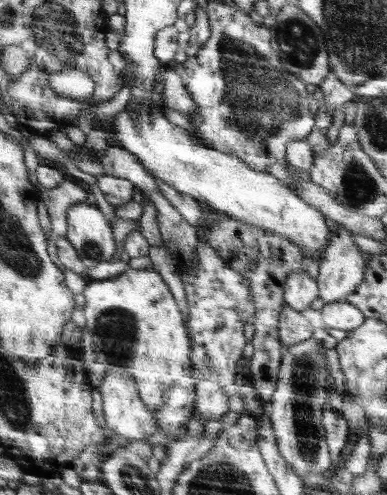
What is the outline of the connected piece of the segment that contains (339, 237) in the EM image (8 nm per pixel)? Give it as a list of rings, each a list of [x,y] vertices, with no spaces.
[[[338,225],[331,230],[328,245],[323,251],[323,260],[319,263],[320,273],[317,278],[319,298],[325,305],[334,302],[345,301],[347,295],[352,293],[365,281],[365,265],[362,258],[362,250],[352,240],[349,229]]]

